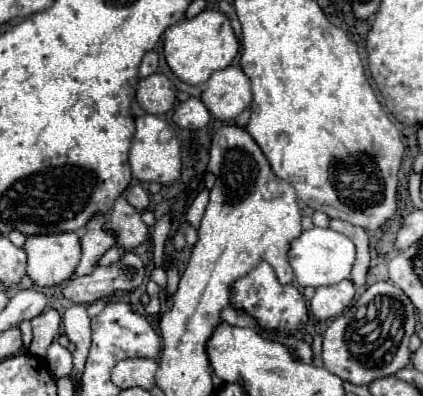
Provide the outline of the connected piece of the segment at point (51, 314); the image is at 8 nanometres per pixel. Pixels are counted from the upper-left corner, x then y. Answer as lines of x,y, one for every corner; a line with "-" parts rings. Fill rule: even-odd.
47,309
41,315
37,315
31,323
33,323
33,341
29,345
29,353
39,359
45,359
47,347
51,345
51,341
59,331
61,317
55,309

